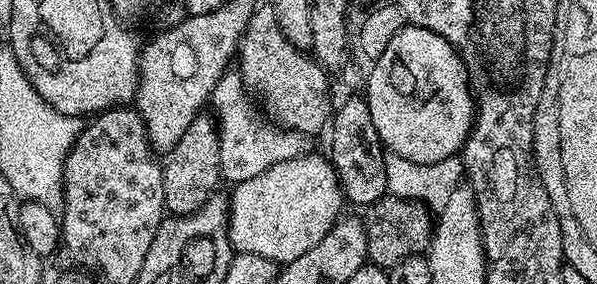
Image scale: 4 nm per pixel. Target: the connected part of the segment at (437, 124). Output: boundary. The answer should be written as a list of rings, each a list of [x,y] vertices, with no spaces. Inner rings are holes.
[[[406,23],[398,34],[393,35],[391,43],[384,53],[380,55],[369,67],[370,78],[366,81],[366,93],[364,99],[368,103],[368,111],[372,111],[372,123],[376,127],[378,137],[382,141],[383,146],[390,153],[400,155],[404,159],[408,159],[412,163],[440,163],[444,159],[461,154],[463,145],[466,144],[466,136],[470,134],[470,129],[474,125],[474,115],[476,112],[476,97],[472,92],[472,82],[470,74],[466,72],[466,64],[462,62],[462,56],[458,54],[458,50],[451,47],[440,35],[436,35],[436,31],[428,31],[419,25]]]

